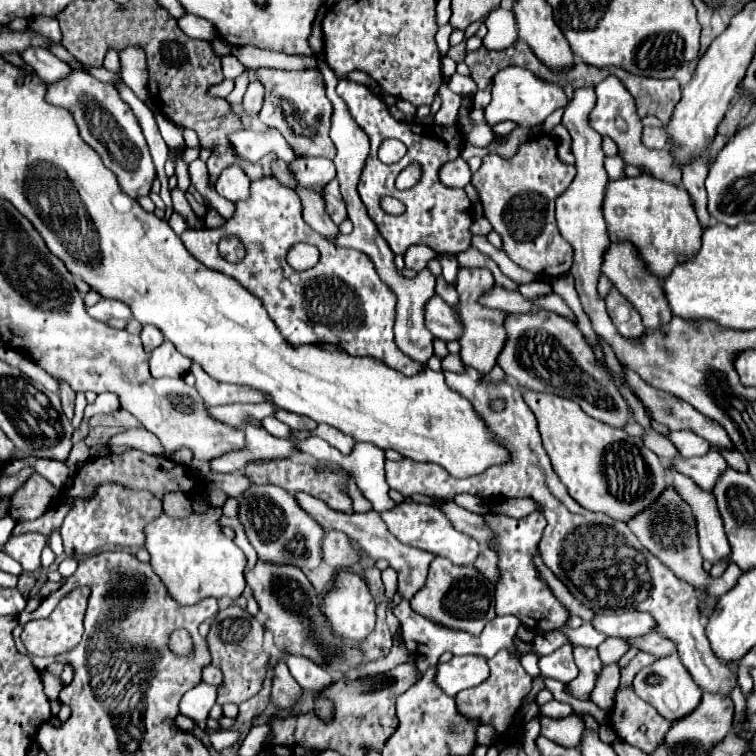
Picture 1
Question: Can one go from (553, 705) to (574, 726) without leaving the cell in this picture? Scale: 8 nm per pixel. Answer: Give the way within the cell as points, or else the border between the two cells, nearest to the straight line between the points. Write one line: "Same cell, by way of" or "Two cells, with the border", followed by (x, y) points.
Two cells, with the border (540, 713), (554, 718), (565, 718), (566, 716), (571, 716), (574, 714)

